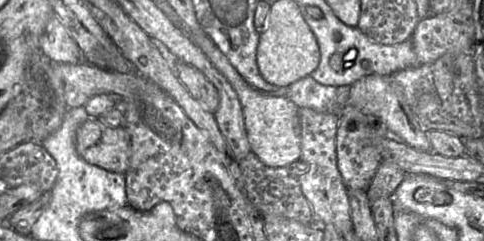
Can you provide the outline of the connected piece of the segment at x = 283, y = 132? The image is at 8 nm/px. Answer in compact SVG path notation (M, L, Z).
M184 30L212 65L227 79L241 102L244 123L251 151L269 167L283 167L300 159L301 142L298 107L284 96L267 95L247 83L231 65L227 57L206 36L191 34Z

